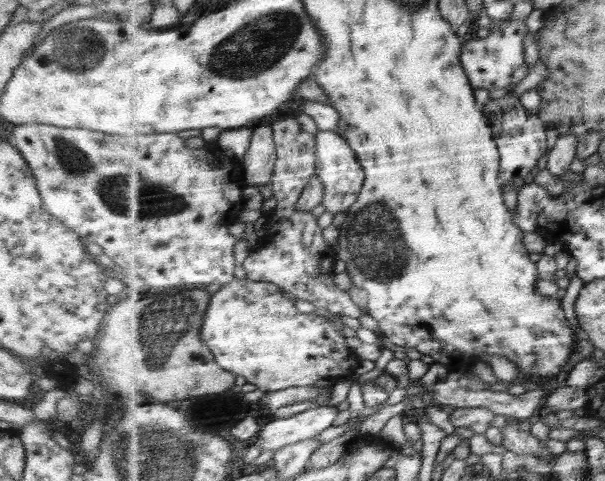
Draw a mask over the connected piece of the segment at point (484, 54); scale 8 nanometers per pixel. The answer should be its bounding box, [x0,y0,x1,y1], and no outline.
[463,19,531,95]

